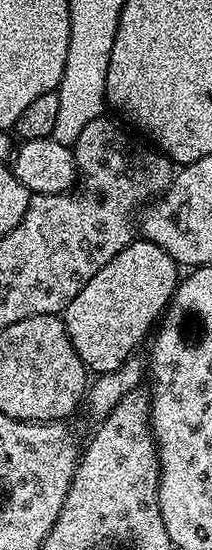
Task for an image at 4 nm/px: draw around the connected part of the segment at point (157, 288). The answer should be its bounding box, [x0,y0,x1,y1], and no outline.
[65,239,181,374]

